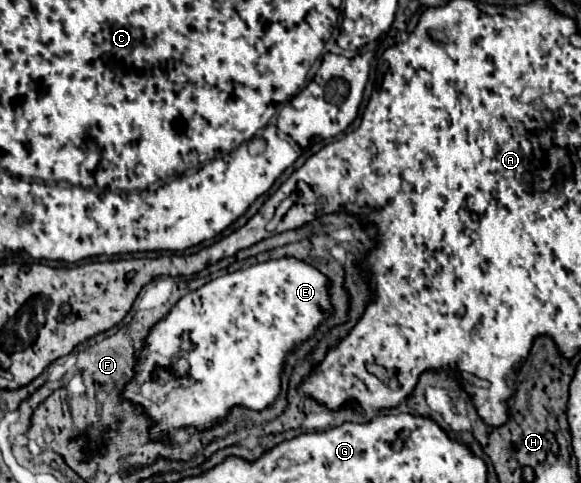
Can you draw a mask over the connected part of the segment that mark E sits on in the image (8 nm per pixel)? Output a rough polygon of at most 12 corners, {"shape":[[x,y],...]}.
{"shape":[[293,256],[185,294],[143,350],[189,340],[179,410],[121,400],[149,440],[277,400],[293,346],[333,314]]}

